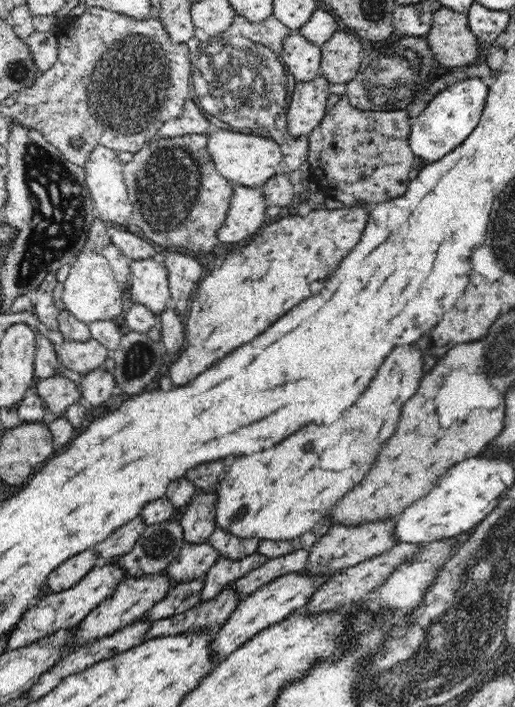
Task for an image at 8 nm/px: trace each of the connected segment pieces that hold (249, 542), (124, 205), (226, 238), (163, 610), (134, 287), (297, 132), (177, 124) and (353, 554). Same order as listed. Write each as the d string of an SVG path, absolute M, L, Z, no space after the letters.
M218 529L212 532L208 540L220 558L232 560L240 560L256 553L259 542L256 538L234 538L232 534Z
M98 145L85 164L86 182L95 206L96 216L105 222L114 222L120 226L128 226L133 213L127 186L123 175L123 161L117 153L105 146Z
M233 183L233 197L224 224L220 227L218 240L221 244L234 244L234 242L248 242L266 224L266 209L268 202L265 200L261 188L242 186Z
M202 578L171 586L168 592L166 592L167 596L160 600L139 620L153 623L154 621L159 621L195 608L200 604L202 588L204 588Z
M152 258L131 263L132 273L126 290L129 303L143 304L158 315L171 305L168 268Z
M322 74L308 82L297 81L288 109L288 131L292 136L308 136L324 120L330 85Z
M187 98L180 117L164 123L155 138L174 138L184 134L204 134L211 131L210 122L204 117L199 105Z
M396 518L382 519L382 522L370 522L356 527L332 525L329 532L308 549L308 560L306 560L303 572L306 575L332 576L332 574L378 556L396 544L393 535L395 527Z

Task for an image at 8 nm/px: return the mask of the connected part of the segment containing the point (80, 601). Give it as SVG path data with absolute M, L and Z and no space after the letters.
M101 563L100 566L92 569L72 588L54 592L38 599L22 615L16 628L9 633L4 652L33 645L41 638L50 636L58 632L58 630L76 627L88 613L95 610L102 602L105 602L114 594L117 586L122 582L122 578L124 578L124 571L118 569L114 563Z

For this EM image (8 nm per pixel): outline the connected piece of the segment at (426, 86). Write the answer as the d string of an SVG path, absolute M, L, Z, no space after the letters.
M404 36L381 42L364 42L363 60L357 75L347 82L347 97L358 110L406 111L419 117L426 104L450 86L450 70L434 60L426 36Z

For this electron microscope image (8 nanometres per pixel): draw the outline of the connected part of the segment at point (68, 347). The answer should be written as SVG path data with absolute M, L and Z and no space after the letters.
M64 339L56 345L59 364L84 375L103 367L104 361L110 355L110 350L96 339L84 342Z

